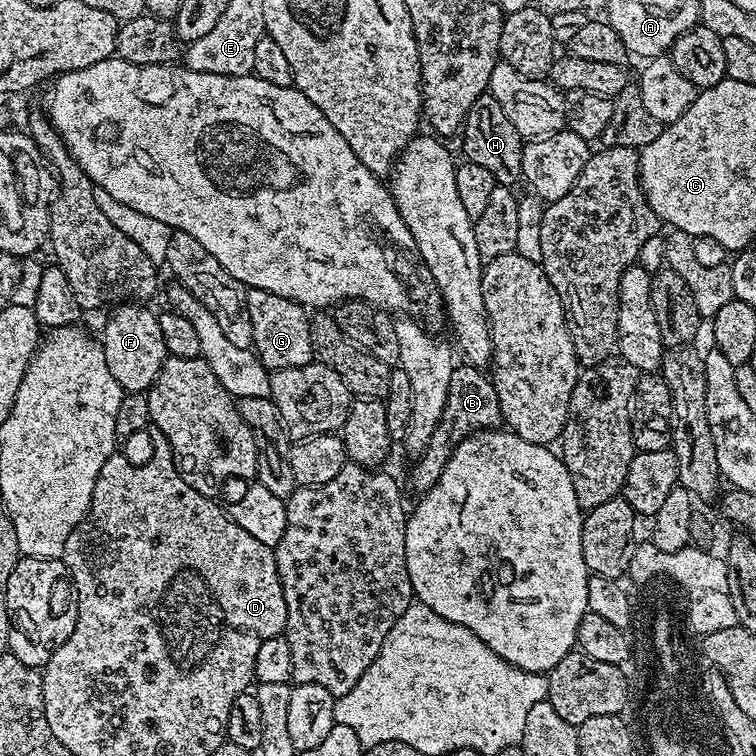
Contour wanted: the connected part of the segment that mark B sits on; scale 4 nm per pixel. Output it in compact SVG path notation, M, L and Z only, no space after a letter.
M467 362L457 363L453 373L450 374L449 394L441 420L434 430L429 445L414 460L416 465L412 468L412 488L416 494L429 492L434 482L438 482L450 454L459 444L470 436L499 429L503 418L502 406L498 402L498 390L489 373Z

